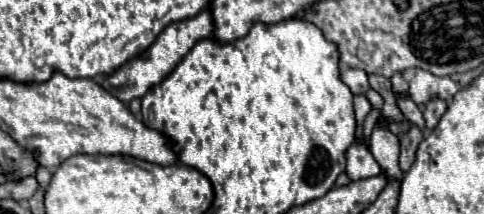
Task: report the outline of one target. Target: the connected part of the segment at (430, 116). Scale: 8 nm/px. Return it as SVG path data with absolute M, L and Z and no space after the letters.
M442 98L428 100L426 106L422 108L422 114L424 114L424 120L426 120L426 128L434 130L444 112L446 112L446 100L442 100Z

